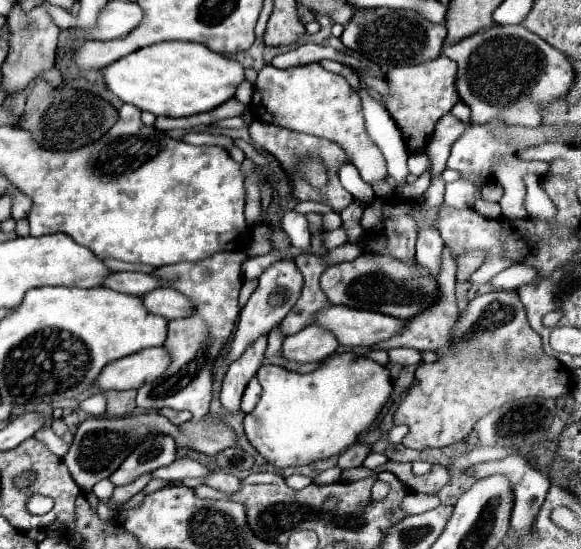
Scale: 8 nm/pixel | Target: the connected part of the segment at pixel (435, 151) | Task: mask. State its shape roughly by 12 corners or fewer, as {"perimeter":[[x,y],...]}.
{"perimeter":[[445,114],[429,138],[431,178],[445,170],[443,158],[471,124]]}

